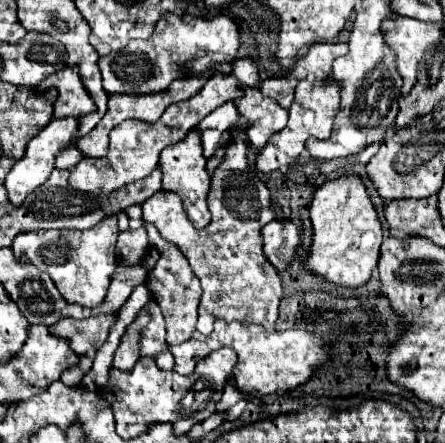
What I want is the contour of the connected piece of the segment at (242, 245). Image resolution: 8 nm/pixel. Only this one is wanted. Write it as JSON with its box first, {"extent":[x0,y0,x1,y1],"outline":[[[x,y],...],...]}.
{"extent":[142,170,282,336],"outline":[[[222,170],[212,174],[212,188],[208,196],[212,220],[204,230],[194,230],[194,224],[182,208],[178,194],[156,192],[142,204],[144,220],[158,226],[162,236],[182,248],[198,280],[202,282],[200,316],[196,330],[204,336],[210,334],[216,320],[274,326],[278,320],[278,306],[282,300],[282,284],[278,272],[268,264],[262,252],[260,230],[274,220],[270,212],[270,190],[266,184],[246,170]]]}

